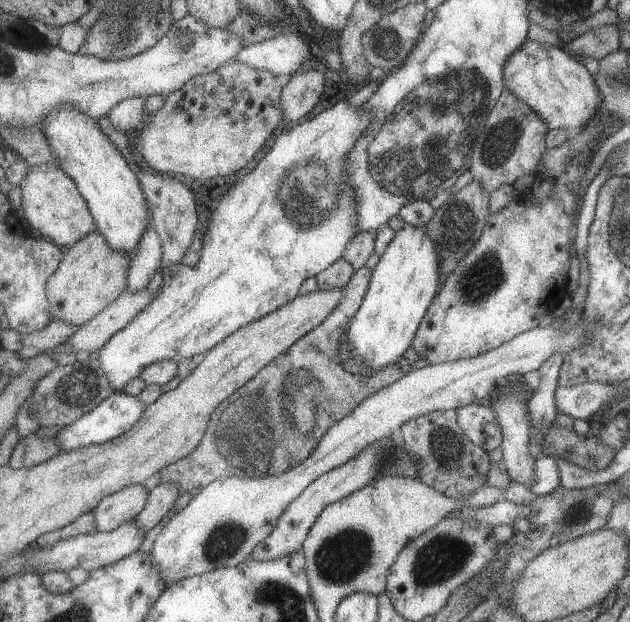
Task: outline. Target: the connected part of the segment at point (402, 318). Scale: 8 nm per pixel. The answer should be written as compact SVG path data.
M404 223L402 228L394 231L393 238L371 270L368 288L356 314L349 320L347 332L343 338L347 342L344 344L344 349L346 353L351 355L350 358L362 361L363 365L369 366L375 372L374 374L387 364L397 362L402 353L410 346L412 337L428 308L429 302L439 289L441 262L437 244L427 235L425 228L426 226L415 227Z

